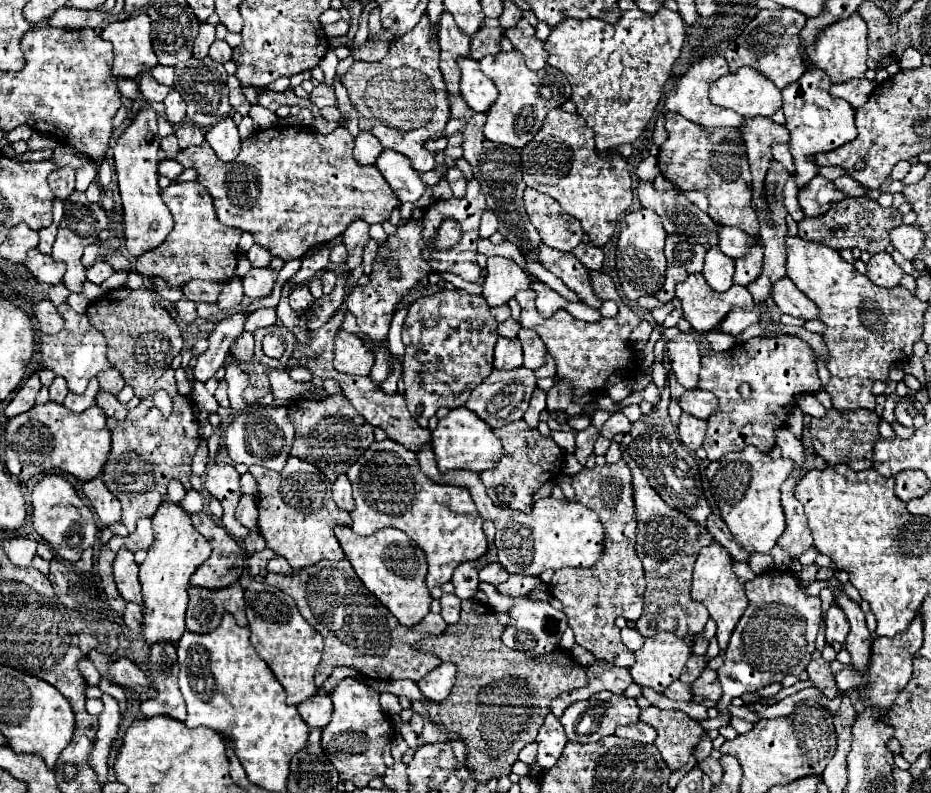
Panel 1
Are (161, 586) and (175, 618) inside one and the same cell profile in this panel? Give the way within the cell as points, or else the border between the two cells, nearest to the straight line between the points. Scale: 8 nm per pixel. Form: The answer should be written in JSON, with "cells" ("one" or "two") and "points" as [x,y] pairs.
{"cells":"one","points":[[163,602]]}

